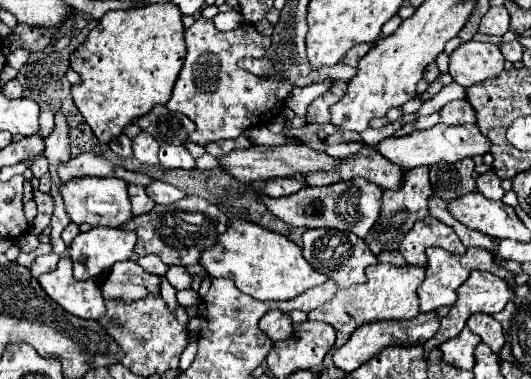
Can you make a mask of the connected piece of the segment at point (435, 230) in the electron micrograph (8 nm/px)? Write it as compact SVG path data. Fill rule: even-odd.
M427 216L407 232L399 252L403 254L407 264L425 266L425 248L429 246L439 246L443 250L449 250L451 254L463 254L467 250L449 226L445 226L437 218Z

